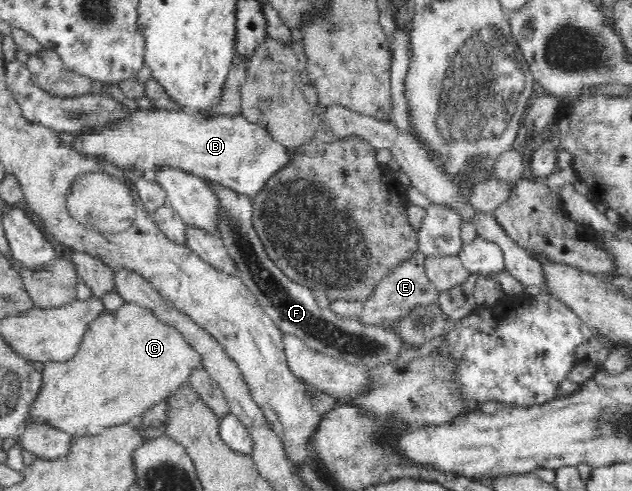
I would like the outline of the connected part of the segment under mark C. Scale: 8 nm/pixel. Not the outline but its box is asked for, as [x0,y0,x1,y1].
[29,301,203,436]

